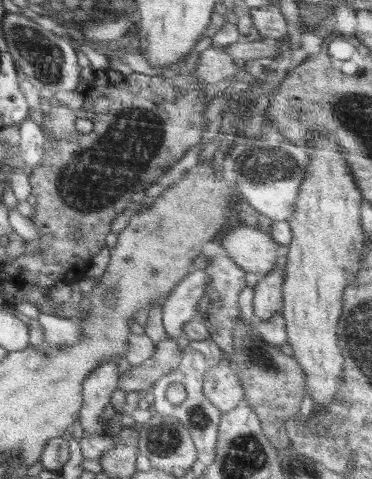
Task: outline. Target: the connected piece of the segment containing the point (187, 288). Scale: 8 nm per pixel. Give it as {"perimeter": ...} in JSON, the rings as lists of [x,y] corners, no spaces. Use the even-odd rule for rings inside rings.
{"perimeter":[[[195,269],[171,291],[162,308],[166,337],[178,339],[183,336],[182,326],[190,320],[196,320],[198,305],[205,297],[208,281],[206,270]]]}

